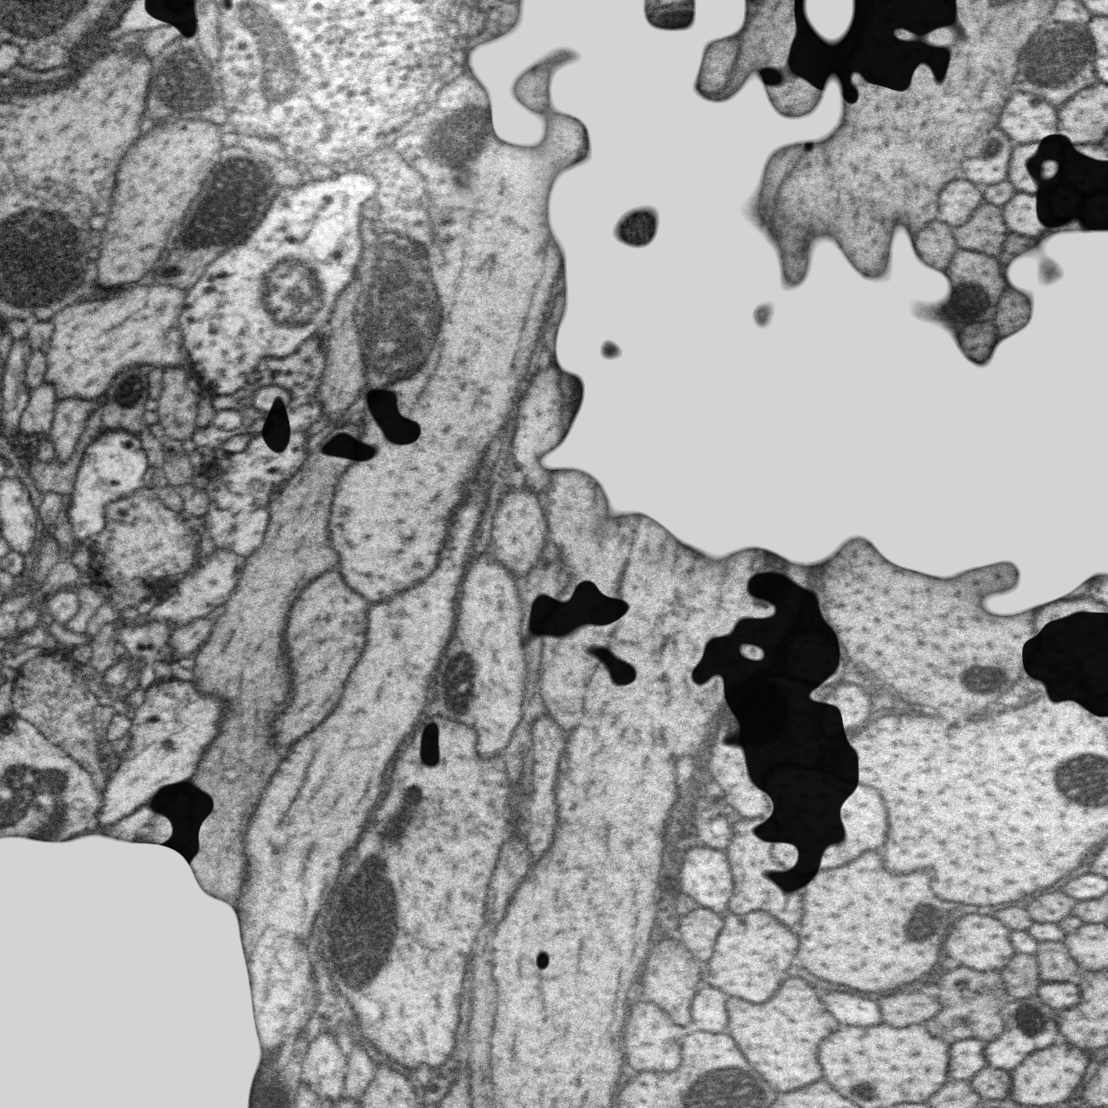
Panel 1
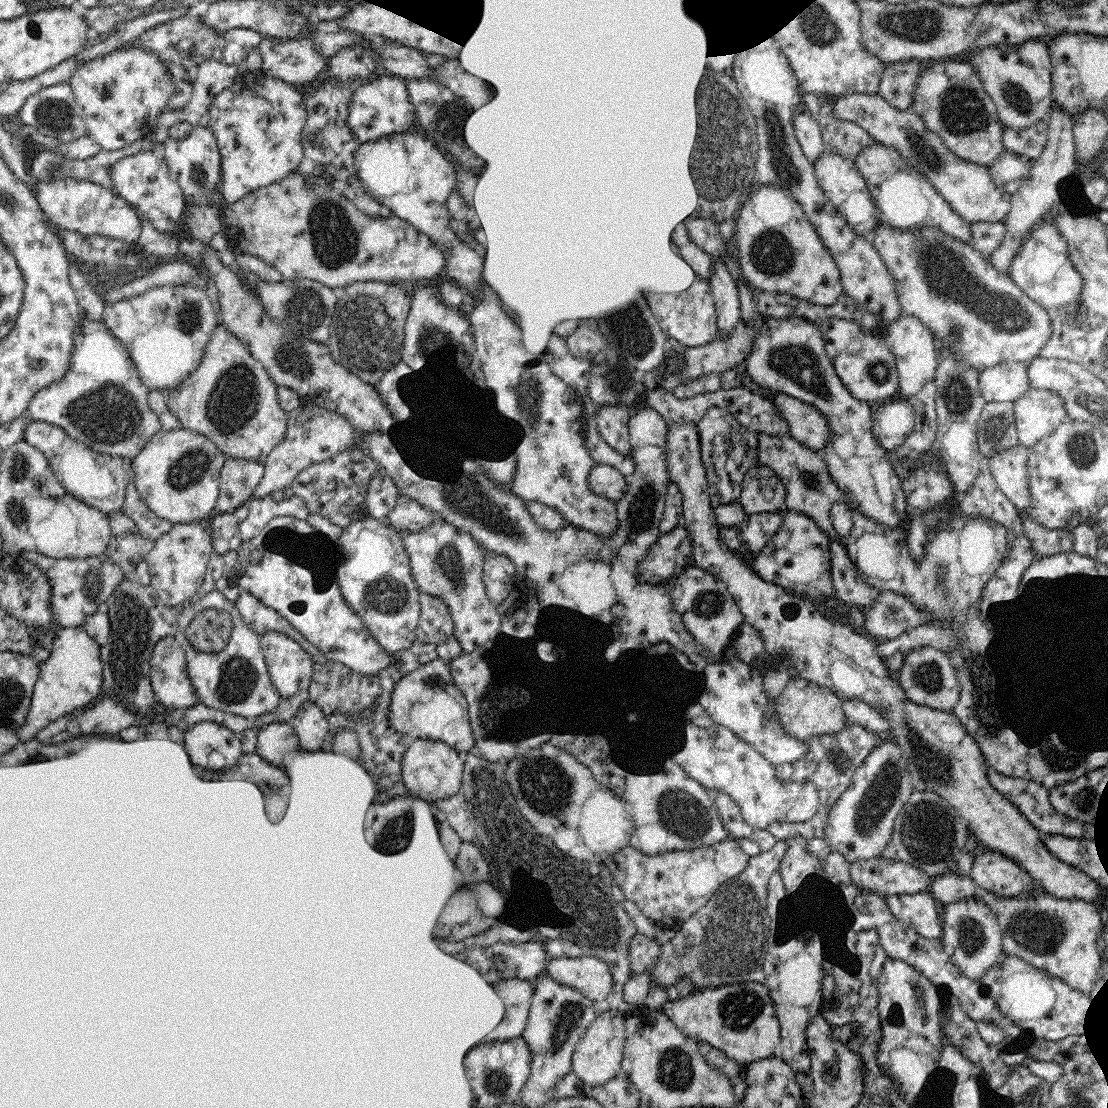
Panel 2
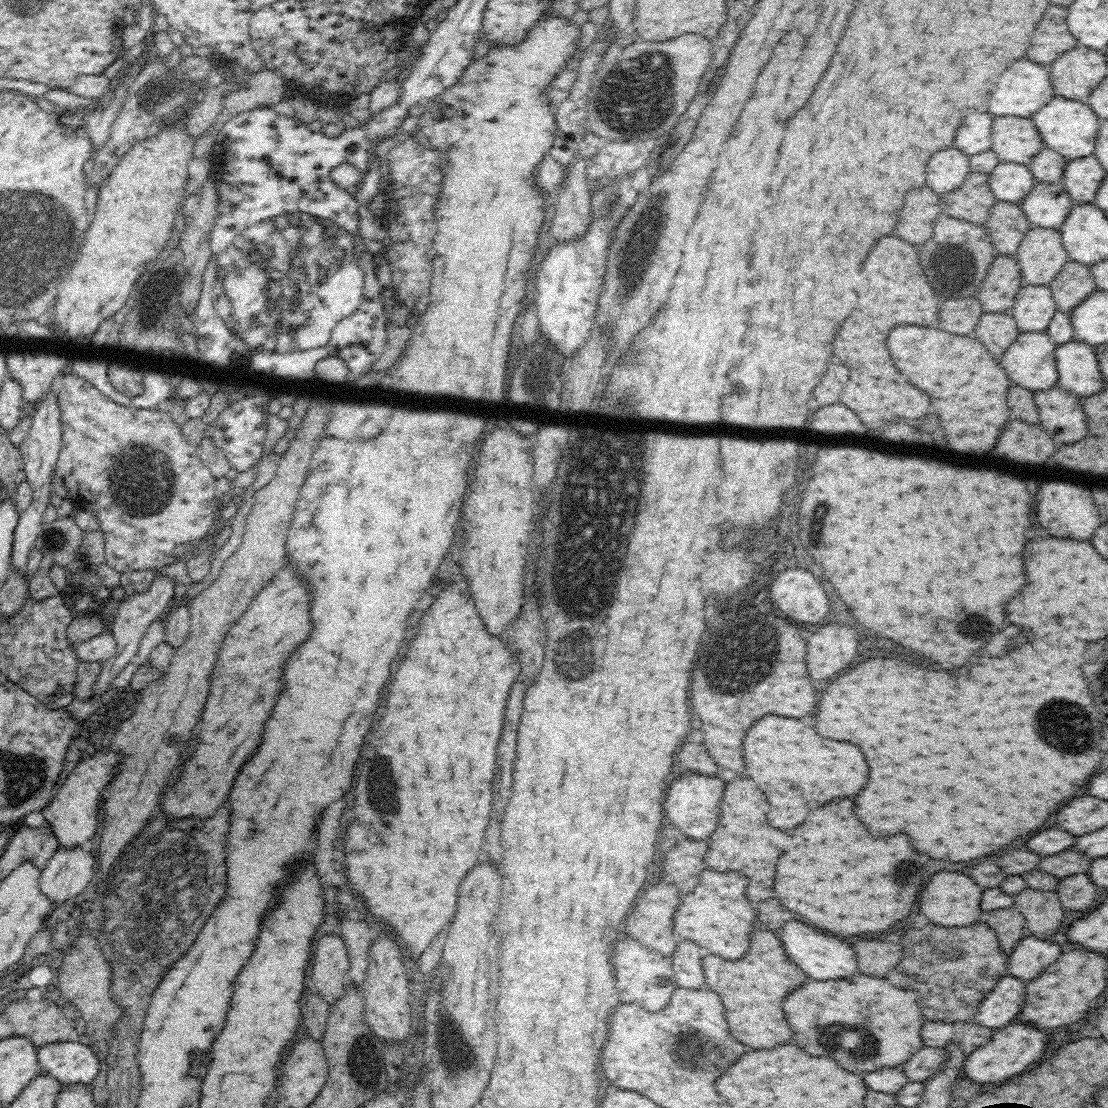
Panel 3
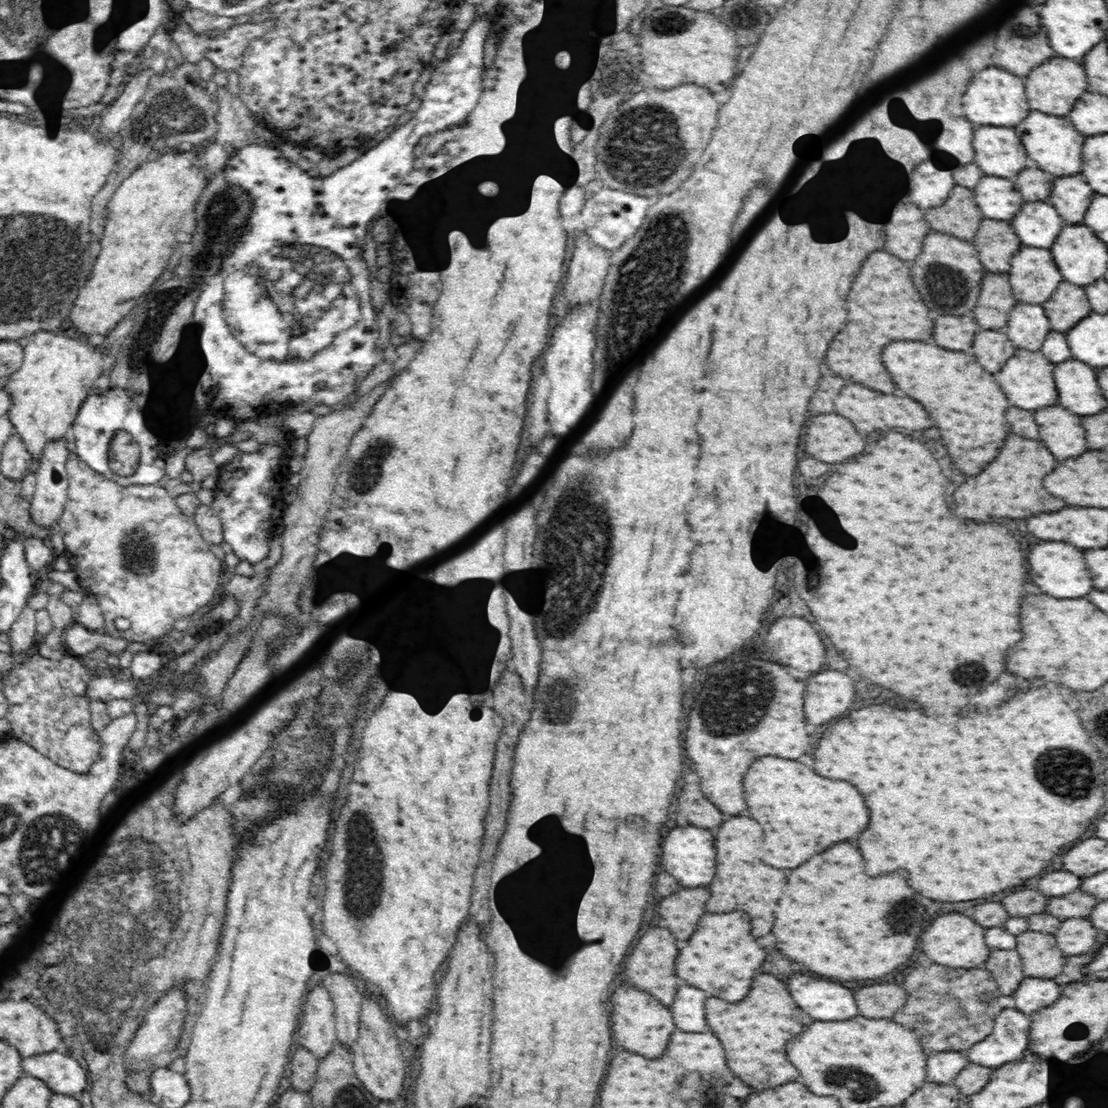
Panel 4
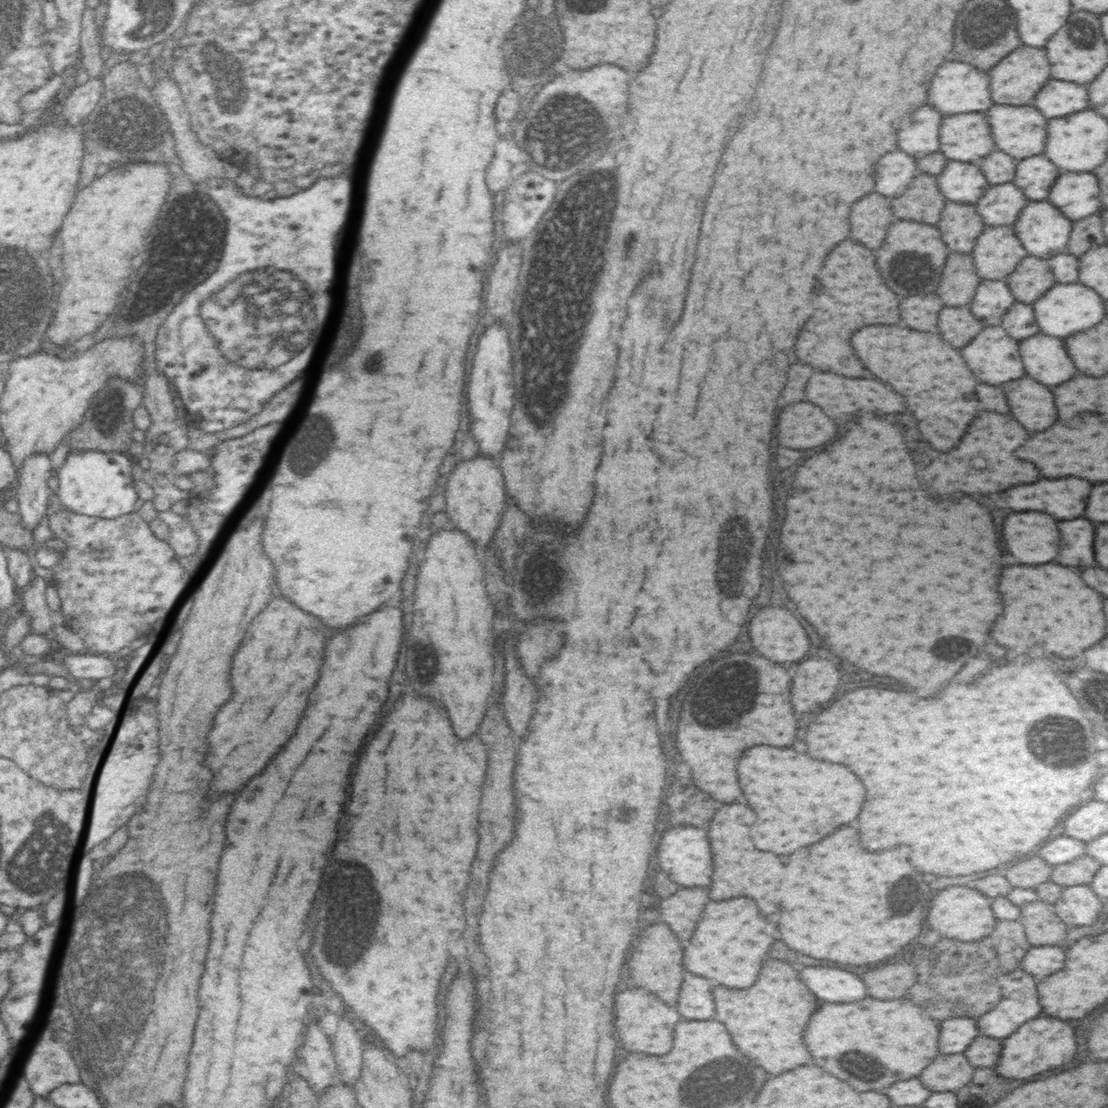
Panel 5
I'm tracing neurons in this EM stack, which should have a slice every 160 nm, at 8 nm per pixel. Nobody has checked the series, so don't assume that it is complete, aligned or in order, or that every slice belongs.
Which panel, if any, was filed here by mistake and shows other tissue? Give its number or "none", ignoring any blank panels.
2

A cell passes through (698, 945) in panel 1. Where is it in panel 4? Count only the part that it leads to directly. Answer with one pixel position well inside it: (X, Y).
(682, 912)

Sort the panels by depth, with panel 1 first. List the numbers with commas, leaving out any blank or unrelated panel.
1, 5, 4, 3

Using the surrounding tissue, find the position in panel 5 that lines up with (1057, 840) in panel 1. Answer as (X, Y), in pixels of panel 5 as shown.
(1042, 805)

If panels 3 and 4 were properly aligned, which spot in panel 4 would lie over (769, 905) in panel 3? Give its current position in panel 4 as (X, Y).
(760, 947)

